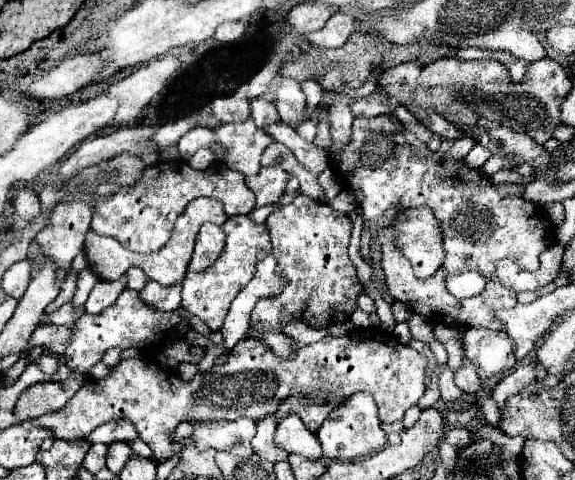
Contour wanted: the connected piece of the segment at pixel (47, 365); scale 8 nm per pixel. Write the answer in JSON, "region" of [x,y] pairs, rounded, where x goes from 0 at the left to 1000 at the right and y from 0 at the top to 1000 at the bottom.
{"region":[[[75,733],[75,738],[61,750],[61,758],[64,758],[82,783],[92,783],[92,779],[99,775],[99,767],[103,767],[103,750],[99,750],[92,738],[82,738],[82,733]]]}

